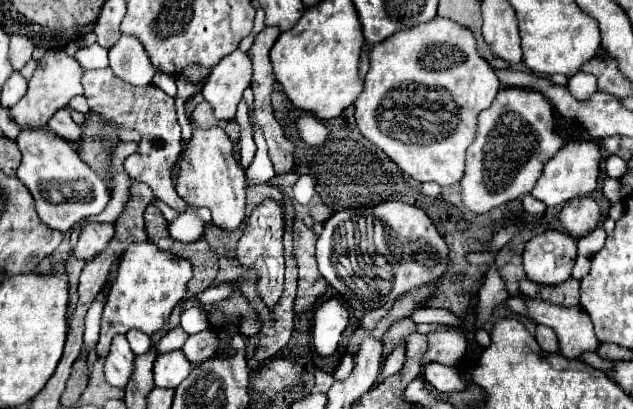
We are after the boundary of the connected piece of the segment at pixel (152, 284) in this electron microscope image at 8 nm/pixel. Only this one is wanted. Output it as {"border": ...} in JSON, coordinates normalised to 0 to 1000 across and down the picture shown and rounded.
{"border":[[[210,594],[197,614],[201,623],[188,638],[185,682],[172,707],[169,746],[160,780],[160,819],[153,839],[153,868],[169,873],[175,829],[182,819],[197,819],[204,804],[223,804],[226,814],[251,814],[267,780],[273,751],[292,731],[295,692],[305,672],[302,643],[283,633],[264,614],[254,614],[242,594]]]}

